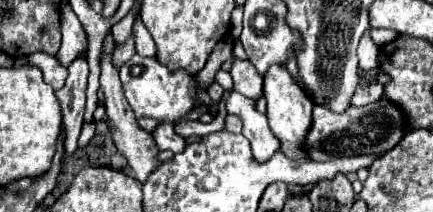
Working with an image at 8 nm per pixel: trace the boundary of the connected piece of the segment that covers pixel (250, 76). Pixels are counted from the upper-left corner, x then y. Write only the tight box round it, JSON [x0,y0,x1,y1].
[230,60,262,100]

